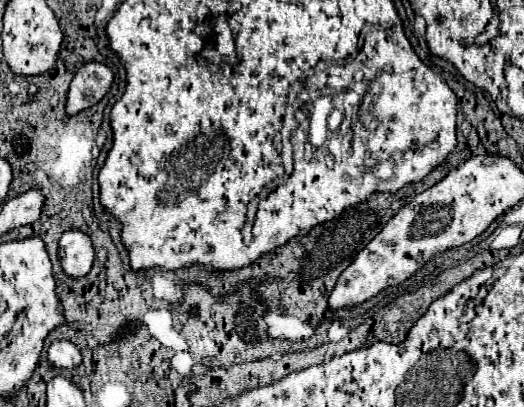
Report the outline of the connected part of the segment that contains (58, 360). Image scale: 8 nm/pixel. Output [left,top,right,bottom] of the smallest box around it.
[48,340,82,368]

